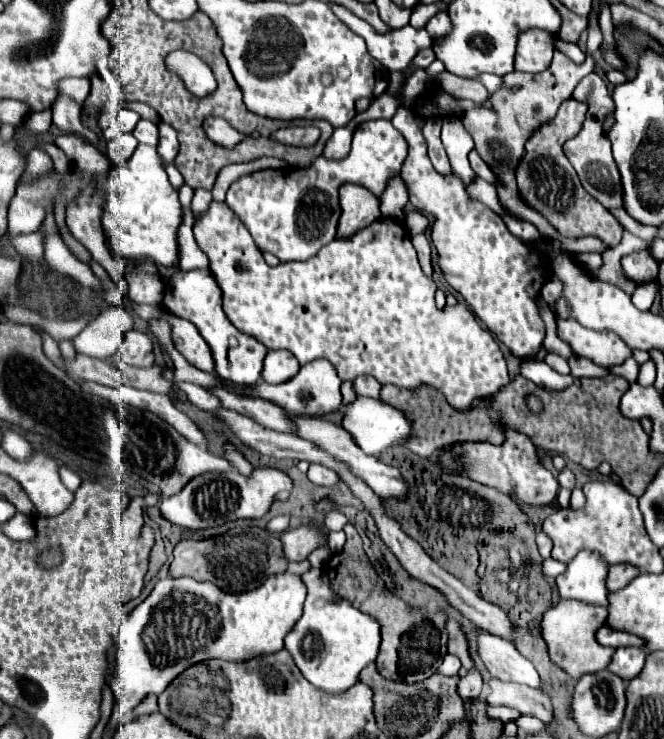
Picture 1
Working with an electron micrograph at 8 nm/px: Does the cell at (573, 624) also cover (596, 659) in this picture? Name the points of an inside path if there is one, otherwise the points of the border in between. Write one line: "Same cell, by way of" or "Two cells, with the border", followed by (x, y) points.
Same cell, by way of (587, 640)

